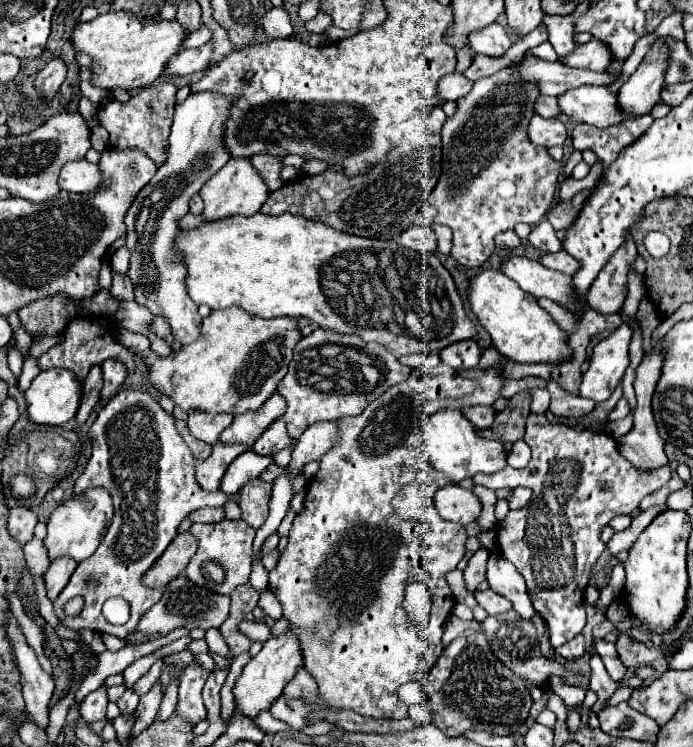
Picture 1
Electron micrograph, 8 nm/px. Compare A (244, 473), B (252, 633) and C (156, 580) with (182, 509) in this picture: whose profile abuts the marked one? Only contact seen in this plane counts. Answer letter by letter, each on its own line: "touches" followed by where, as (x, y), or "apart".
A: touches (227, 493)
B: apart
C: touches (154, 563)

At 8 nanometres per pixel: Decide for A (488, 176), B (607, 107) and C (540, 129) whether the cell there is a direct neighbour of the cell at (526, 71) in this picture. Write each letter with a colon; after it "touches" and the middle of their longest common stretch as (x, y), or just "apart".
A: touches (528, 80)
B: touches (583, 86)
C: apart

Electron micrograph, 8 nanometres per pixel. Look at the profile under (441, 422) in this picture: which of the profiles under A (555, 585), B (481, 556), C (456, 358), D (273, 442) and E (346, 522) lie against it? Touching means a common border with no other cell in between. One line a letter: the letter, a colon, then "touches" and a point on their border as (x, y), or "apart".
A: touches (490, 473)
B: apart
C: apart
D: apart
E: touches (438, 469)

